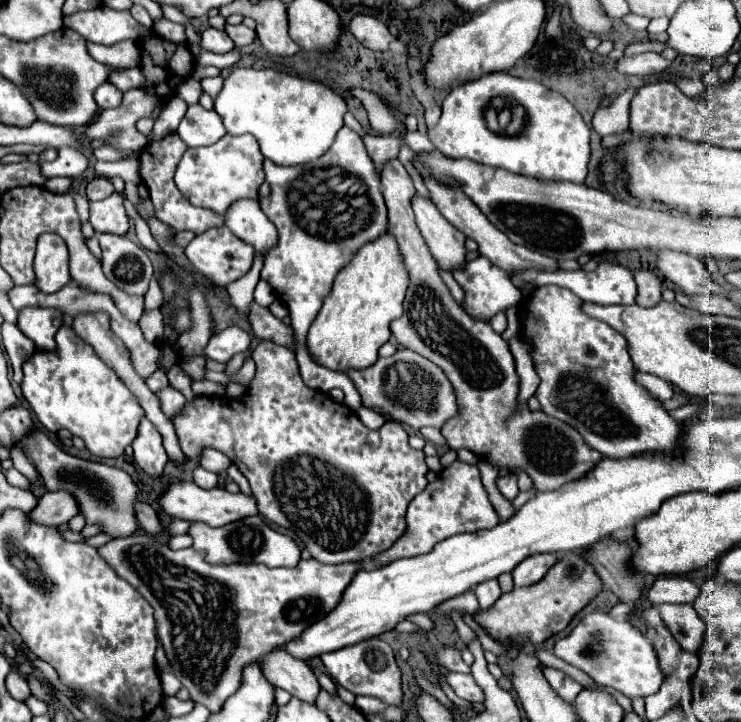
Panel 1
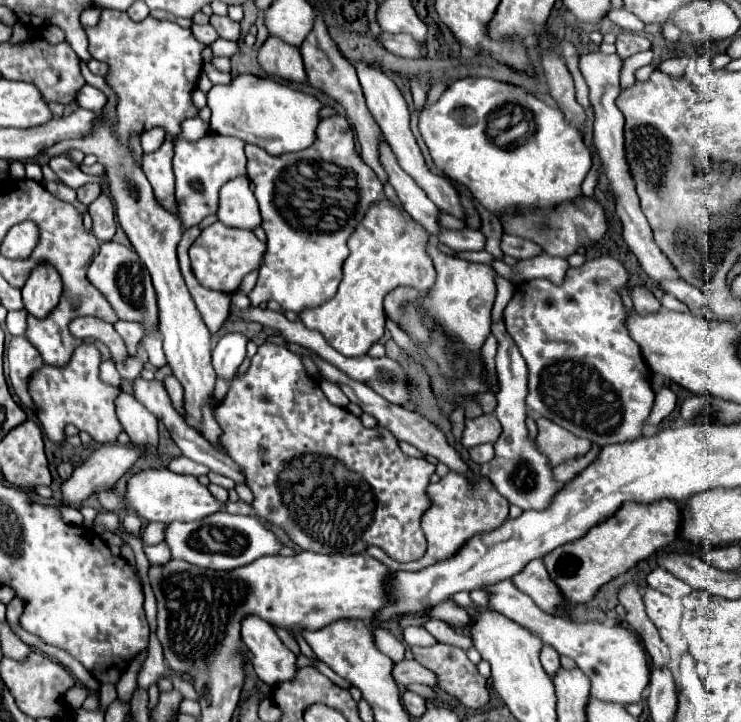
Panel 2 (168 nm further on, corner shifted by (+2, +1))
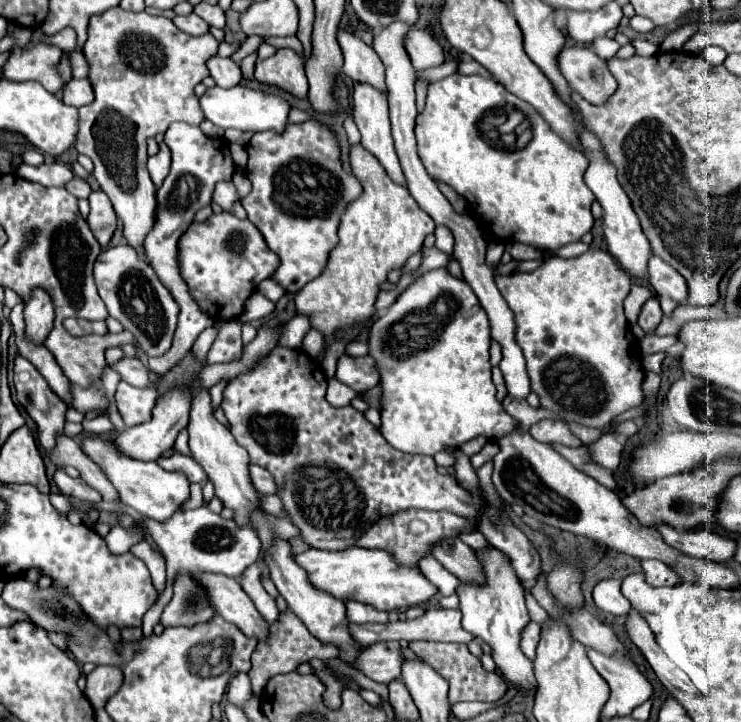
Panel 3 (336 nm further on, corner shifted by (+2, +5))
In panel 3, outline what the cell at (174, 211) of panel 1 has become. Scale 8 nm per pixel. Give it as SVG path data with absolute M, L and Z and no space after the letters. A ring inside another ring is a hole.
M160 142L160 152L148 158L148 170L150 170L152 182L156 186L162 186L162 180L168 176L168 170L170 170L170 148L164 142Z

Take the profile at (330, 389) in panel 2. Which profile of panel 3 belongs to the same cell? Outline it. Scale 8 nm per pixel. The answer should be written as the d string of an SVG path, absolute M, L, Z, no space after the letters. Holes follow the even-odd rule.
M330 378L330 380L328 380L328 394L326 394L326 398L328 398L328 402L330 402L332 406L346 406L346 404L350 404L350 400L356 398L356 396L358 396L358 394L356 394L352 388L344 386L344 384L338 382L336 378Z

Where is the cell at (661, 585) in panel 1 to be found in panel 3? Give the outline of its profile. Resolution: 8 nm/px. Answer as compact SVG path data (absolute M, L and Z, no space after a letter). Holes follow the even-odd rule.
M642 560L642 570L652 586L676 586L678 576L660 560Z

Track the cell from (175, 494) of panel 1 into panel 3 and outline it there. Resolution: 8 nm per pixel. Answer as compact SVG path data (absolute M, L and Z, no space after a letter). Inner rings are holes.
M94 434L82 436L80 448L84 450L84 454L92 462L96 462L102 468L106 478L116 486L122 502L126 506L134 508L136 512L140 512L142 516L148 516L148 518L154 518L154 520L162 522L162 520L170 518L178 510L178 506L190 496L190 482L186 480L184 474L166 472L156 462L134 460L134 458L118 452L118 446L104 436L94 436Z

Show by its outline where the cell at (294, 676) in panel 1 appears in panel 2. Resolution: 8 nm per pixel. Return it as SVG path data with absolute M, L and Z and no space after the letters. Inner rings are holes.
M246 616L242 620L242 642L252 652L252 666L258 678L268 686L290 682L298 674L296 654L282 644L266 620Z

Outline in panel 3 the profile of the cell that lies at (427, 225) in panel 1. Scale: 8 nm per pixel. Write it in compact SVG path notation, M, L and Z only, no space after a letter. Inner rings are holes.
M352 84L352 100L354 100L354 122L362 134L362 146L372 152L380 164L386 168L388 176L406 186L406 178L402 174L402 168L400 168L400 162L398 162L398 156L396 156L396 150L394 150L394 140L392 140L392 134L390 134L390 120L388 120L388 102L386 102L386 94L382 90L376 90L374 86L370 84Z

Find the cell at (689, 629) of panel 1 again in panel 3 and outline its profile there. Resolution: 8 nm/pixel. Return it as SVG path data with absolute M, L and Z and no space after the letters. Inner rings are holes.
M630 574L622 582L622 594L628 598L634 610L638 612L658 612L662 604L662 590L666 588L654 588L644 580L644 574Z

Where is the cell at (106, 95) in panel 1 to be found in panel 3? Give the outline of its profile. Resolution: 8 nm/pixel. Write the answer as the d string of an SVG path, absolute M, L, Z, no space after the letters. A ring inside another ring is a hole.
M70 80L64 84L62 88L62 102L68 104L68 106L86 106L94 100L94 92L92 92L92 86L90 86L90 80Z

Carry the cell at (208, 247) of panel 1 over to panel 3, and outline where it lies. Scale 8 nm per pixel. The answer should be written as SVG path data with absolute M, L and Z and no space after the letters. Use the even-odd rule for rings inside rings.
M232 212L212 214L204 222L194 222L178 240L180 276L186 280L198 308L216 322L238 318L256 286L270 278L278 264L278 256L266 246L258 228L250 220L236 218Z

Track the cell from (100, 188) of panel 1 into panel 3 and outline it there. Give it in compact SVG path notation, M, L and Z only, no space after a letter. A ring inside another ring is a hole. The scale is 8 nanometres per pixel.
M74 176L72 180L70 180L70 184L66 184L64 186L70 194L74 194L76 198L88 198L90 196L90 186L88 186L88 182L86 180L82 180L82 178L78 178L78 176Z

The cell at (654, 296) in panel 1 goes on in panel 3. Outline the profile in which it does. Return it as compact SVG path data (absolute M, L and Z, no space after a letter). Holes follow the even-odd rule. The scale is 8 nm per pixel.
M650 298L640 312L638 326L644 330L644 334L652 334L656 330L656 326L660 324L660 320L662 320L662 308L656 298Z

